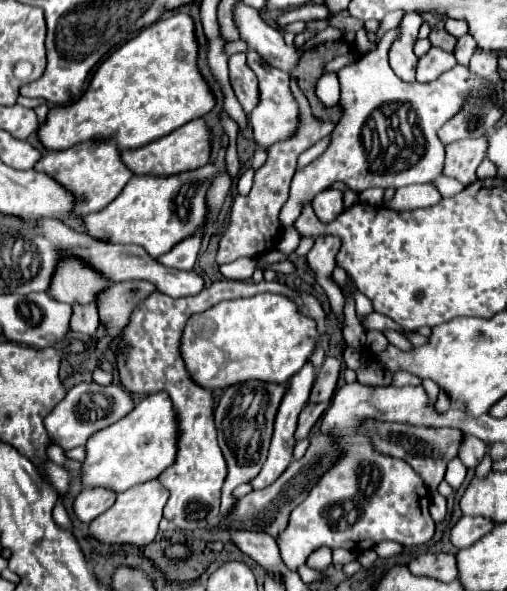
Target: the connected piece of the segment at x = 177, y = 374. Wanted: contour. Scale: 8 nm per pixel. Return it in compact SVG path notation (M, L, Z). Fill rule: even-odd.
M262 281L260 284L213 282L211 286L203 288L199 294L177 298L177 300L155 292L135 308L129 326L121 334L121 342L115 340L115 344L119 344L117 354L119 354L121 384L131 394L145 394L145 396L165 390L171 396L173 406L177 410L179 426L181 426L179 452L177 452L175 464L159 476L159 482L171 492L169 502L163 510L163 516L169 522L173 522L179 530L187 530L187 532L207 530L217 522L219 494L221 494L221 486L227 476L227 464L225 464L225 458L217 444L211 390L197 386L193 382L193 378L189 378L189 372L185 370L185 362L181 358L179 344L181 344L183 328L193 314L205 312L211 306L215 306L217 302L233 300L233 298L241 298L241 296L253 296L253 294L262 292L283 294L293 298L296 304L301 304L298 293L278 281Z

